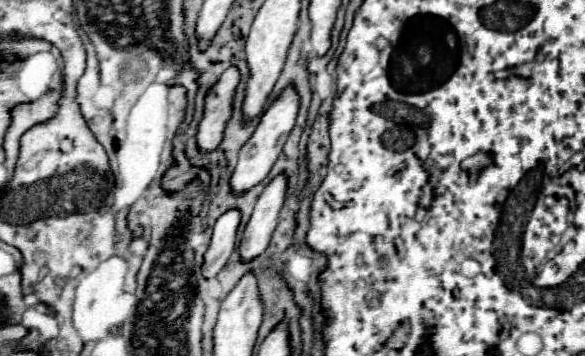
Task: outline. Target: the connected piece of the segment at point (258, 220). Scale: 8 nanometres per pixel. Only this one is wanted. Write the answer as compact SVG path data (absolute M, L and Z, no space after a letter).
M278 175L276 179L272 179L266 185L262 195L258 197L254 213L244 229L244 235L242 235L242 241L238 247L242 263L256 259L258 255L262 255L268 249L270 237L272 237L276 223L278 223L278 213L284 205L286 185L288 185L286 177Z

